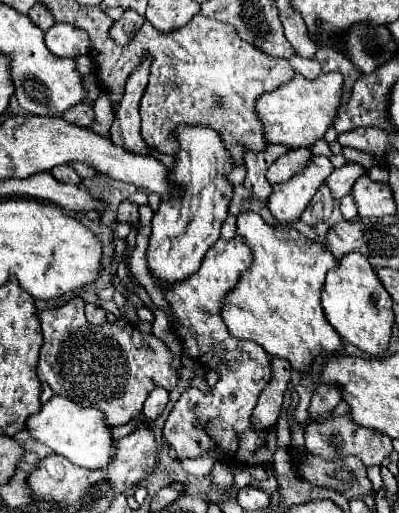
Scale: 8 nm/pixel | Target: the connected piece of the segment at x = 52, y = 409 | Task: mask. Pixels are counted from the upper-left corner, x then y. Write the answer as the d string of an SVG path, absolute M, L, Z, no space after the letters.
M55 394L51 400L47 400L37 414L27 418L25 428L37 442L49 446L55 454L65 456L71 464L81 468L105 468L113 458L111 428L105 424L103 412L97 408L79 406L65 396Z

